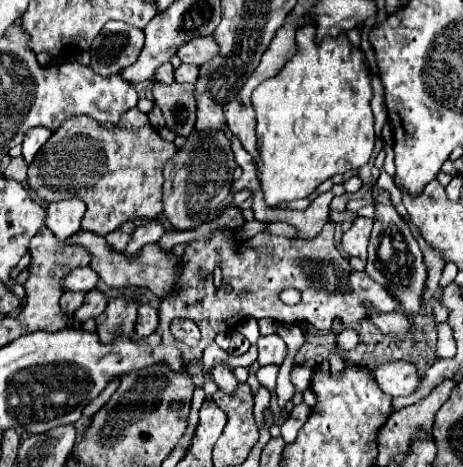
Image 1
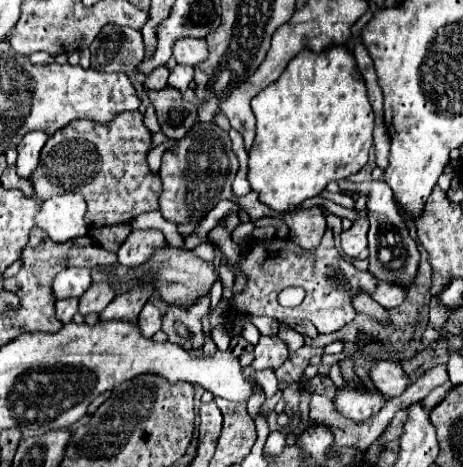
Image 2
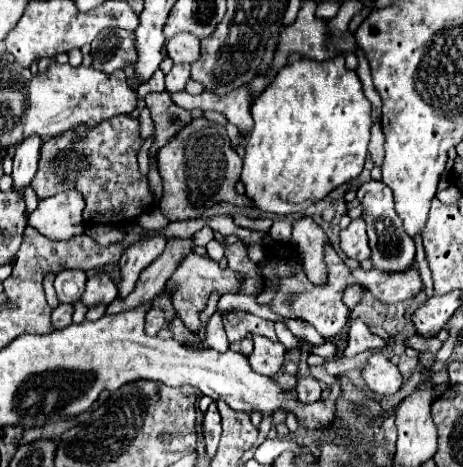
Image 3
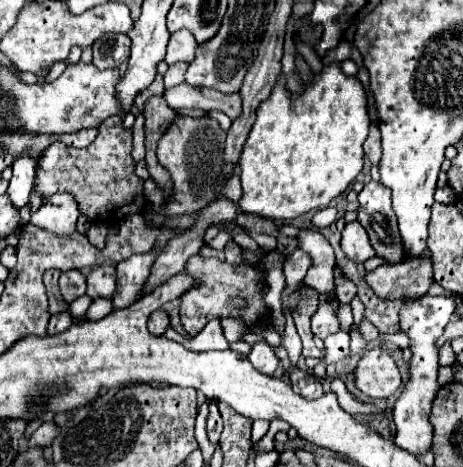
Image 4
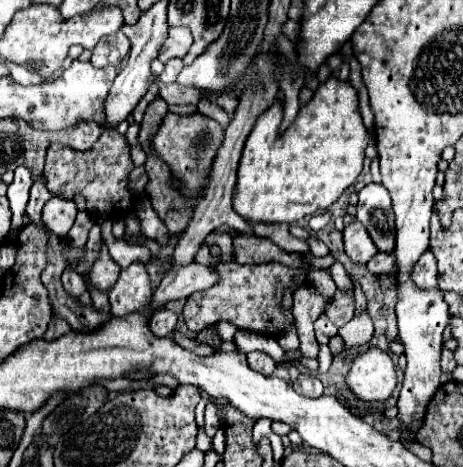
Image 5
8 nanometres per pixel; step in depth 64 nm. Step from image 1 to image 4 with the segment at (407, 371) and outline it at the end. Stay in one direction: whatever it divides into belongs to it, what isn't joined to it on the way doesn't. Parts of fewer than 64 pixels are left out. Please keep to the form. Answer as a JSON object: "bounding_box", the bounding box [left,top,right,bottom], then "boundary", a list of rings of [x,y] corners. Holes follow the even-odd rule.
{"bounding_box":[354,348,402,398],"boundary":[[[372,348],[358,360],[354,382],[368,398],[388,398],[398,390],[402,380],[390,352],[384,348]]]}

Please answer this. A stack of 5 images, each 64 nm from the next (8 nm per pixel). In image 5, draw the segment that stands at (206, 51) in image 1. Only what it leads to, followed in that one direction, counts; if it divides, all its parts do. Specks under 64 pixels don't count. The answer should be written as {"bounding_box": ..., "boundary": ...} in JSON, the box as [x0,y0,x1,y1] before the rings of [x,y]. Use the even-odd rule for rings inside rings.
{"bounding_box":[160,26,192,62],"boundary":[[[184,26],[168,28],[168,36],[160,46],[160,62],[168,62],[170,58],[182,58],[192,46],[192,34]]]}

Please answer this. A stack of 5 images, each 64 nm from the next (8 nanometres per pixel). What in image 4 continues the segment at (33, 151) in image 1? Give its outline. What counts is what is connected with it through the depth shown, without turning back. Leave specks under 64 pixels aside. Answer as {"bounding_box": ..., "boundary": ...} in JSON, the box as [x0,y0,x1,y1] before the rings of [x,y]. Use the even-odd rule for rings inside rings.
{"bounding_box":[8,154,36,210],"boundary":[[[22,154],[22,156],[14,162],[12,170],[14,170],[14,176],[12,176],[10,186],[8,186],[8,196],[10,196],[12,204],[14,204],[14,208],[20,210],[22,206],[28,204],[30,192],[32,192],[32,188],[34,188],[36,162],[34,162],[30,156]]]}

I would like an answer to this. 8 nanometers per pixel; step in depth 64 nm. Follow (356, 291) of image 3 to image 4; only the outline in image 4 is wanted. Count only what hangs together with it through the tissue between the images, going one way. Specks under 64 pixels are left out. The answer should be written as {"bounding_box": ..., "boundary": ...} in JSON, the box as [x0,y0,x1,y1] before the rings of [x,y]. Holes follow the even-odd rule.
{"bounding_box":[334,266,356,304],"boundary":[[[336,266],[336,268],[334,268],[334,278],[336,278],[338,290],[340,290],[338,300],[340,300],[340,302],[344,302],[344,304],[348,304],[348,302],[350,302],[350,300],[356,296],[356,284],[354,284],[352,280],[344,278],[342,274],[344,274],[344,272],[340,270],[340,266]]]}

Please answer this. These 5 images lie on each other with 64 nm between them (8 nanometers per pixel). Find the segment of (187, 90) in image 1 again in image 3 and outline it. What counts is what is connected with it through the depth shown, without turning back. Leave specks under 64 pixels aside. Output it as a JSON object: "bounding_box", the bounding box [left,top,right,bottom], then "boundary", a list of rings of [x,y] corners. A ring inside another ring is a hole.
{"bounding_box":[144,92,192,156],"boundary":[[[160,92],[160,94],[148,94],[144,98],[146,108],[150,108],[150,116],[154,122],[154,146],[150,148],[150,156],[156,156],[156,150],[162,148],[168,140],[172,140],[176,136],[176,132],[180,128],[184,128],[188,124],[188,120],[192,120],[192,112],[178,108],[172,100],[168,92]]]}

